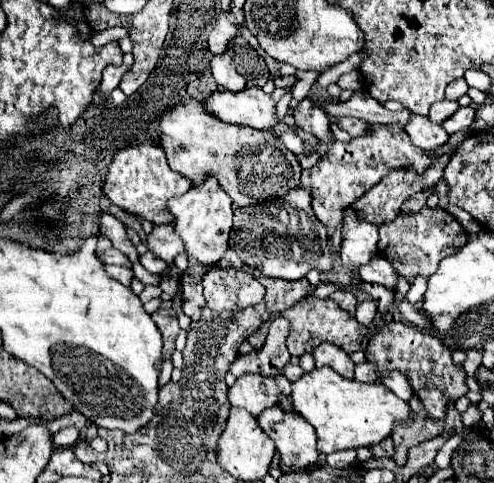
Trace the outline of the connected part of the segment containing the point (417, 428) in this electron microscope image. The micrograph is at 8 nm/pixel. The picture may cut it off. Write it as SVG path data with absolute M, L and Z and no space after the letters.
M411 397L407 401L407 405L413 409L413 417L409 417L409 421L405 421L405 425L397 425L397 429L393 429L393 433L391 433L391 439L395 443L395 453L391 459L397 465L405 465L407 451L413 445L419 445L431 437L437 437L452 430L455 435L461 432L461 414L455 406L449 407L445 421L429 421L423 417L425 411L417 397Z

